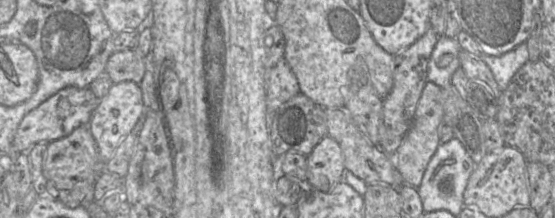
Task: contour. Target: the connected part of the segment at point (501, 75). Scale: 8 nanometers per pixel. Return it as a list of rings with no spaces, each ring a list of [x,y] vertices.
[[[523,42],[500,56],[482,55],[481,59],[490,68],[499,89],[504,91],[515,73],[528,61],[527,43]]]

